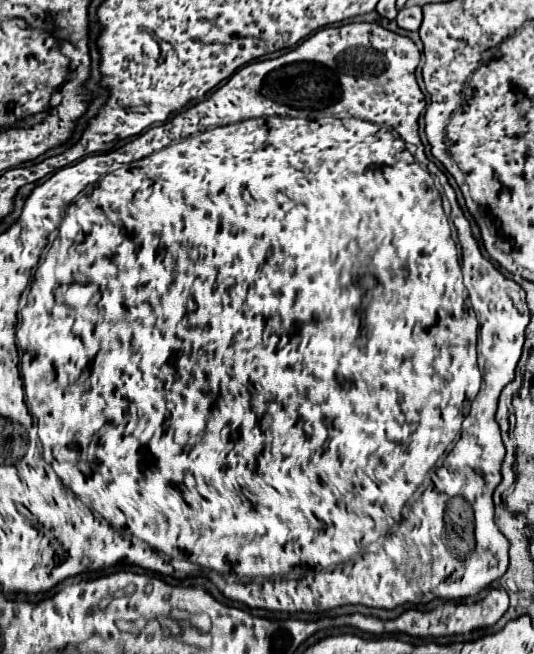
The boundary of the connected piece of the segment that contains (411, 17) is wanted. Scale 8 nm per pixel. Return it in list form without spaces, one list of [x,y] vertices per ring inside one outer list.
[[[404,7],[404,9],[398,13],[396,23],[398,23],[400,29],[418,31],[420,25],[422,25],[422,9],[420,9],[420,7]]]

